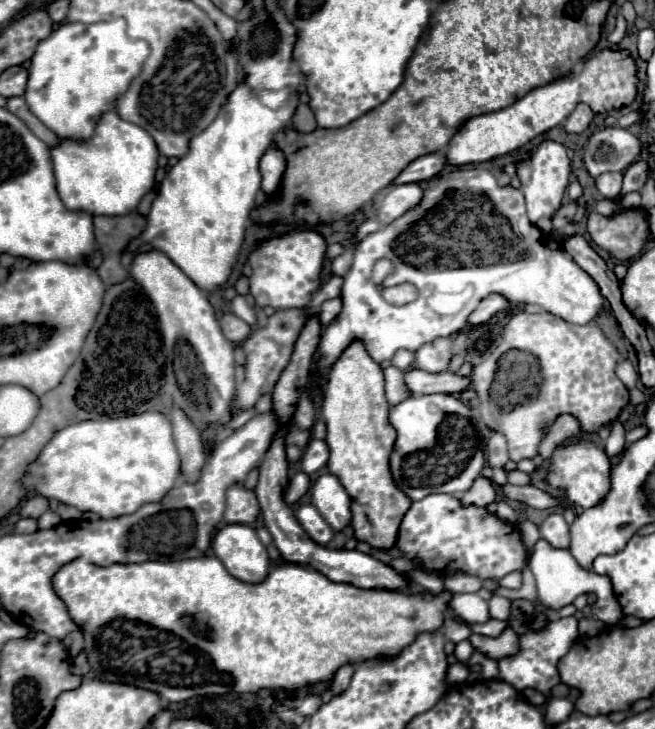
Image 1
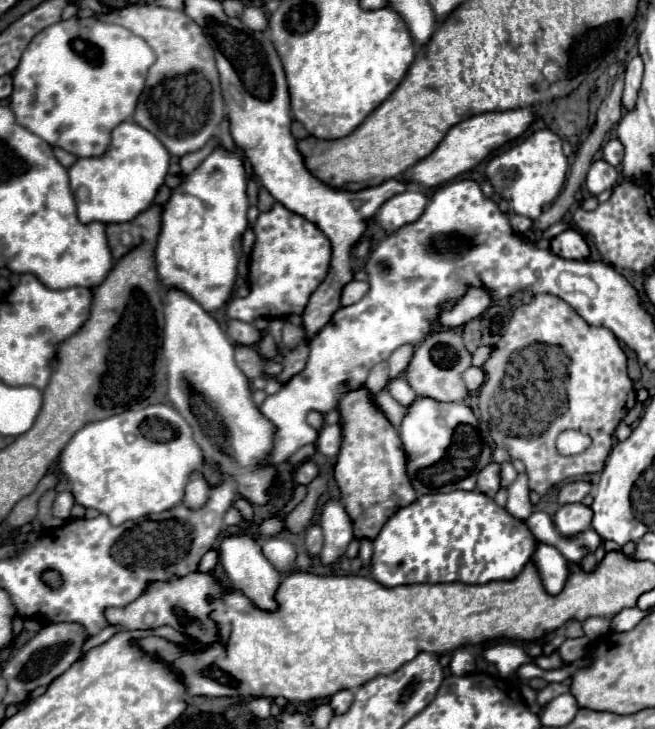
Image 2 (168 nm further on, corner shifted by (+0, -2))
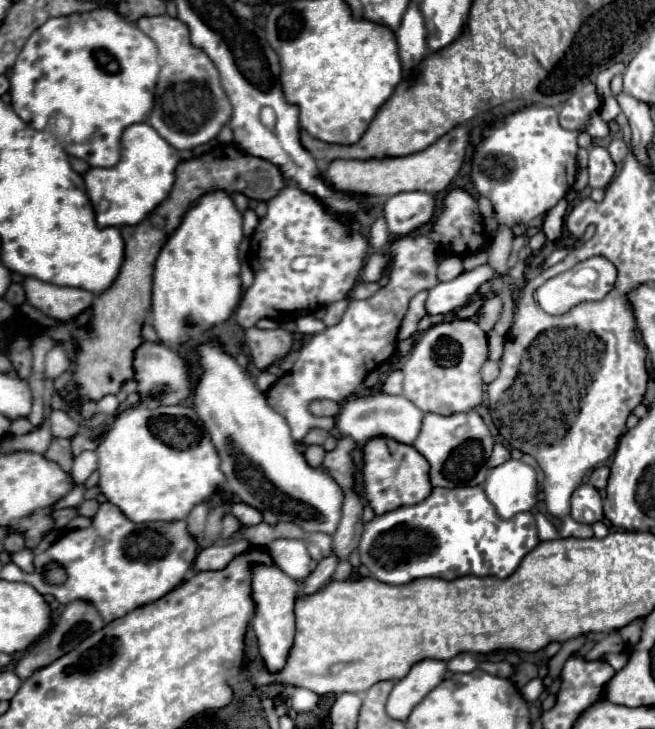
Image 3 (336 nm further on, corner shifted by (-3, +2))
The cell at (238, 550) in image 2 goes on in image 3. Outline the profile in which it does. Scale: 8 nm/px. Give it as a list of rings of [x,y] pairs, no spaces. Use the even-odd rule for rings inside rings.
[[[254,566],[252,570],[252,598],[256,602],[256,614],[252,628],[258,638],[258,656],[268,672],[280,672],[286,666],[286,658],[294,644],[294,602],[300,592],[296,580],[286,576],[278,566]]]

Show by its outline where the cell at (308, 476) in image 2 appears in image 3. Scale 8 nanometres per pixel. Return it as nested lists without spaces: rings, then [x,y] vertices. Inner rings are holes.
[[[314,444],[314,446],[308,446],[308,448],[306,448],[306,452],[304,452],[304,456],[306,456],[308,464],[312,464],[314,468],[318,468],[318,466],[322,464],[322,458],[324,458],[324,454],[326,454],[326,450],[324,450],[322,446],[318,446],[318,444]]]

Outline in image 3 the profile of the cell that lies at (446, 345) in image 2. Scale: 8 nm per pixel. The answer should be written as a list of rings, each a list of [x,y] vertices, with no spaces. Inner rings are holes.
[[[456,318],[428,328],[412,352],[396,364],[404,372],[404,396],[412,400],[422,412],[452,416],[474,410],[482,404],[484,382],[480,370],[488,360],[486,332],[472,318]]]

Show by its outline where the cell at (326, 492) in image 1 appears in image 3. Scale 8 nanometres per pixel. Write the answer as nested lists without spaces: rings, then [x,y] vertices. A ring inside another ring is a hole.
[[[328,556],[328,558],[320,560],[318,566],[316,566],[316,570],[304,580],[304,590],[302,592],[304,594],[314,594],[318,588],[326,586],[330,582],[334,570],[336,570],[336,564],[338,564],[336,556]]]

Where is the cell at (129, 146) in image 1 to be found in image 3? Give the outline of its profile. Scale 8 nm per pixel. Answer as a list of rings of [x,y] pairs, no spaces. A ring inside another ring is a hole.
[[[138,122],[122,134],[122,158],[112,168],[90,168],[84,174],[86,190],[96,212],[100,228],[108,226],[136,226],[160,202],[164,202],[176,180],[176,166],[180,154],[172,148],[150,124]]]

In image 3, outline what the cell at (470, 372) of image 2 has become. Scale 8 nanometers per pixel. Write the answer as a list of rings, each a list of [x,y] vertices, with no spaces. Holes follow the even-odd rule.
[[[488,360],[488,362],[484,364],[484,368],[482,368],[482,380],[484,380],[486,384],[490,384],[490,382],[498,376],[498,372],[500,372],[500,364]]]

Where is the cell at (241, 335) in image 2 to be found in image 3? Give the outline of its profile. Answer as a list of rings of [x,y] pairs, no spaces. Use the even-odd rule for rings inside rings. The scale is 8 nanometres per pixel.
[[[248,328],[246,330],[246,346],[250,348],[250,358],[256,368],[266,370],[268,366],[280,362],[292,348],[290,334],[284,328],[274,330],[260,330],[260,328]]]

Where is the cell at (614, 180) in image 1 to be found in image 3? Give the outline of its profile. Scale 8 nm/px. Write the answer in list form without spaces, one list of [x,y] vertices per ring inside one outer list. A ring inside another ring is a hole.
[[[592,146],[588,150],[588,154],[590,154],[590,162],[588,162],[590,182],[588,182],[588,186],[590,188],[606,188],[614,176],[614,170],[616,170],[612,158],[608,156],[608,150],[602,146]]]

